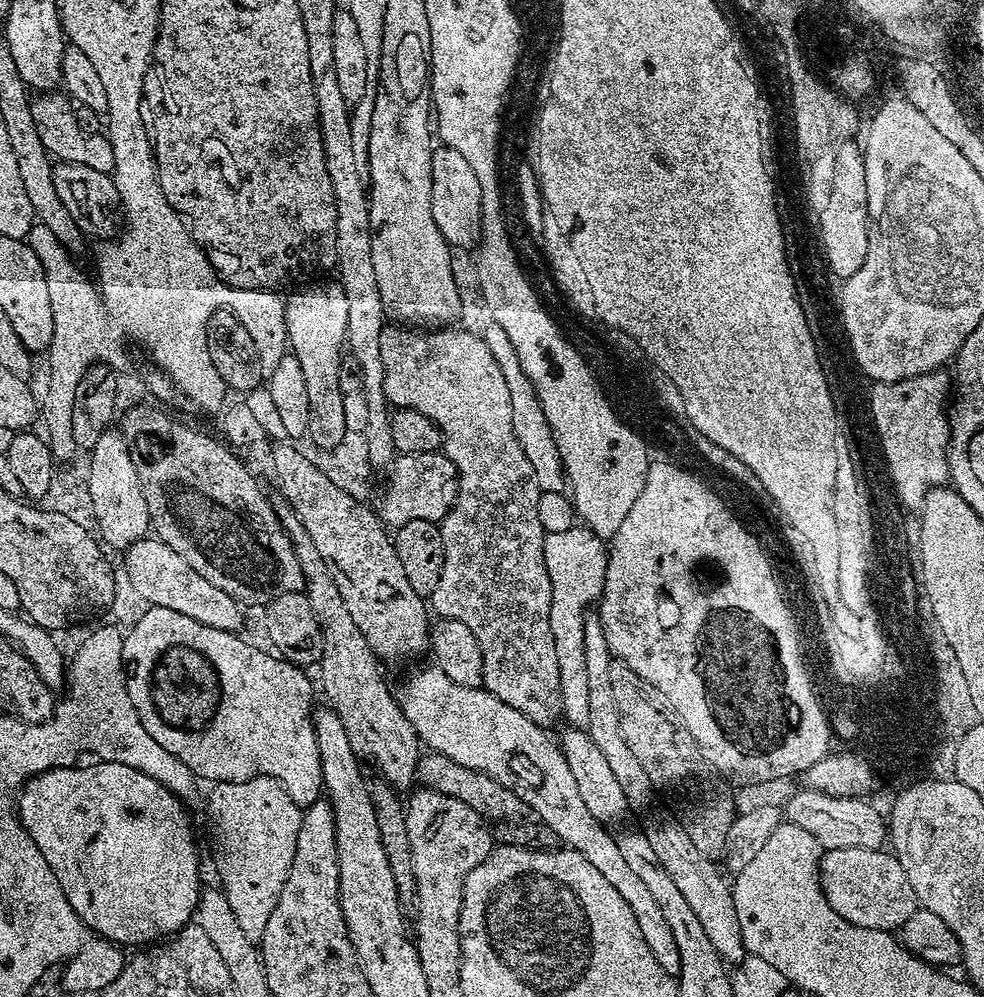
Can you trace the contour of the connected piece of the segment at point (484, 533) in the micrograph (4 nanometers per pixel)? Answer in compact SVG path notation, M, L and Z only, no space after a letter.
M386 326L382 330L382 342L380 353L382 354L382 366L384 367L384 393L389 405L397 409L409 408L418 410L418 414L426 414L426 418L433 420L440 427L442 437L442 451L445 456L454 462L460 481L460 489L456 491L456 500L452 508L445 514L444 519L439 521L440 533L442 534L442 546L444 547L444 565L442 566L442 578L438 578L438 586L434 586L430 597L430 608L437 617L457 619L463 625L468 626L474 638L478 640L482 654L483 683L487 692L502 698L506 706L514 706L530 722L541 726L549 726L562 716L560 707L560 678L558 676L558 657L554 651L554 634L550 634L550 574L546 574L546 558L544 557L544 537L546 535L542 522L538 522L538 498L540 487L538 478L534 478L534 466L530 466L530 458L526 458L526 450L518 442L514 434L514 406L510 406L510 386L506 378L502 376L502 369L498 366L497 359L490 352L490 346L486 346L483 335L472 332L459 332L459 327L448 326L443 330L417 330L412 326Z

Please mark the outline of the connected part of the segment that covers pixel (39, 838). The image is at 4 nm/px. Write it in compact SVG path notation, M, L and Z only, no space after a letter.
M100 760L93 763L86 765L85 768L71 766L48 769L25 781L18 793L18 819L30 834L30 838L34 838L38 850L42 850L42 858L46 858L46 866L54 870L54 878L58 878L58 886L62 886L62 894L66 894L66 902L70 902L74 914L78 914L78 918L86 925L89 933L121 946L129 946L128 944L148 946L153 942L163 941L179 932L195 917L196 905L200 902L202 887L200 856L196 853L196 840L192 837L192 820L184 809L185 801L162 783L155 781L150 774L143 773L142 770L131 769L130 766L124 766L119 762Z

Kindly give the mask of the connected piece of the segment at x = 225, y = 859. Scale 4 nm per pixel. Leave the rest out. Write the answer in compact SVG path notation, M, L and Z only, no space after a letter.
M269 776L250 778L246 782L216 784L213 789L208 796L208 820L212 823L212 836L216 839L219 883L230 902L230 910L234 910L234 918L238 918L238 926L242 926L246 938L258 942L264 936L266 922L270 922L270 914L274 914L274 906L278 906L278 898L282 898L282 886L286 886L286 878L294 862L302 809L292 801L290 794L286 794L283 786Z

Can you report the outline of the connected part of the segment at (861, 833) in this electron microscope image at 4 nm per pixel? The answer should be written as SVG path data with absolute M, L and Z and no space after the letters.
M813 788L799 790L788 800L788 805L783 805L782 812L787 823L802 826L802 830L812 834L819 842L821 849L829 848L879 848L886 844L886 820L872 804L867 804L867 799L859 796L831 796L825 792L816 792Z

